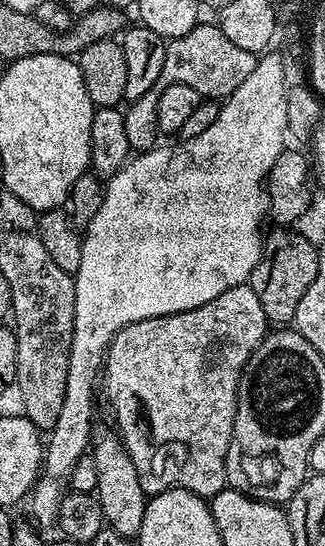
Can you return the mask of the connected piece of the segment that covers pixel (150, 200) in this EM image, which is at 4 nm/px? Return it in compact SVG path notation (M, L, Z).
M274 50L259 55L252 74L221 101L216 122L212 122L208 130L167 148L155 146L151 152L137 153L105 181L100 210L96 210L96 218L84 229L80 266L74 276L76 318L64 402L60 418L49 429L42 471L28 497L29 519L39 529L53 529L57 525L61 500L70 488L72 470L91 447L90 422L94 418L96 381L114 335L129 324L204 306L204 302L212 302L212 298L224 294L224 290L247 283L260 262L264 243L262 219L265 221L268 216L266 175L288 141L287 87L285 62Z

